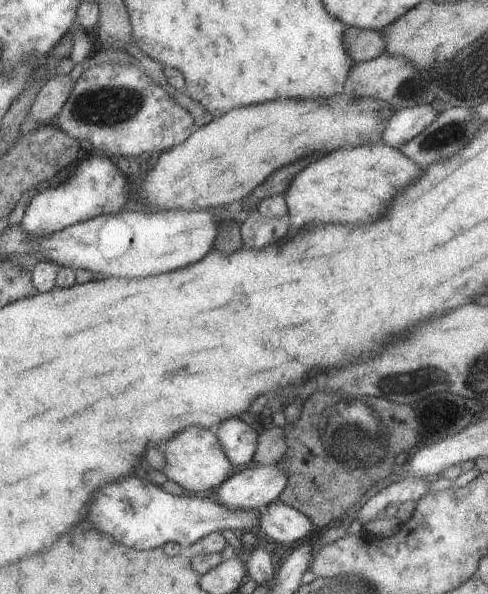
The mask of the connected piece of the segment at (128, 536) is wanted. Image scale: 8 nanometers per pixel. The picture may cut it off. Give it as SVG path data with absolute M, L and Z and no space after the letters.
M137 475L115 481L113 485L105 485L93 497L93 505L89 509L89 521L101 533L109 533L115 540L121 541L133 549L153 549L163 547L169 542L177 543L185 549L195 541L208 536L211 532L232 529L236 532L248 532L257 526L261 509L227 509L221 502L212 497L202 495L173 495L167 493L161 484Z

